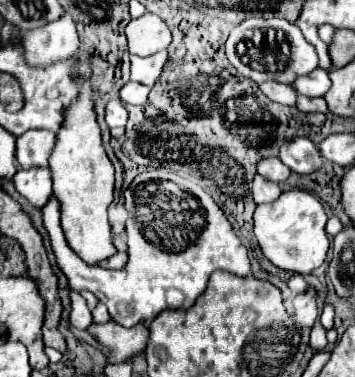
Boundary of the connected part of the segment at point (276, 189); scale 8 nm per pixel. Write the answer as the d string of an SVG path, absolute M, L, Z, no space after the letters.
M256 174L254 182L252 182L252 196L254 196L254 202L256 204L266 204L266 202L274 202L278 196L282 194L282 188L280 184L274 184L266 178L260 178Z

